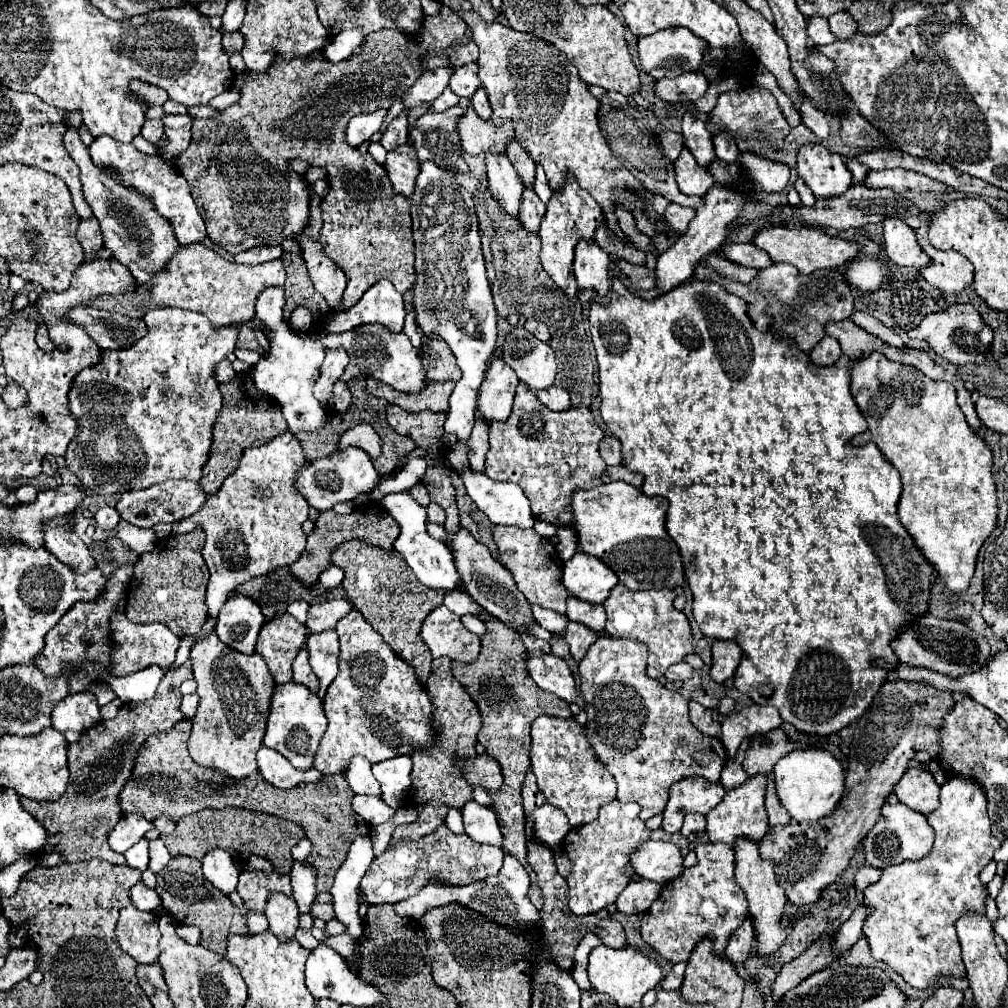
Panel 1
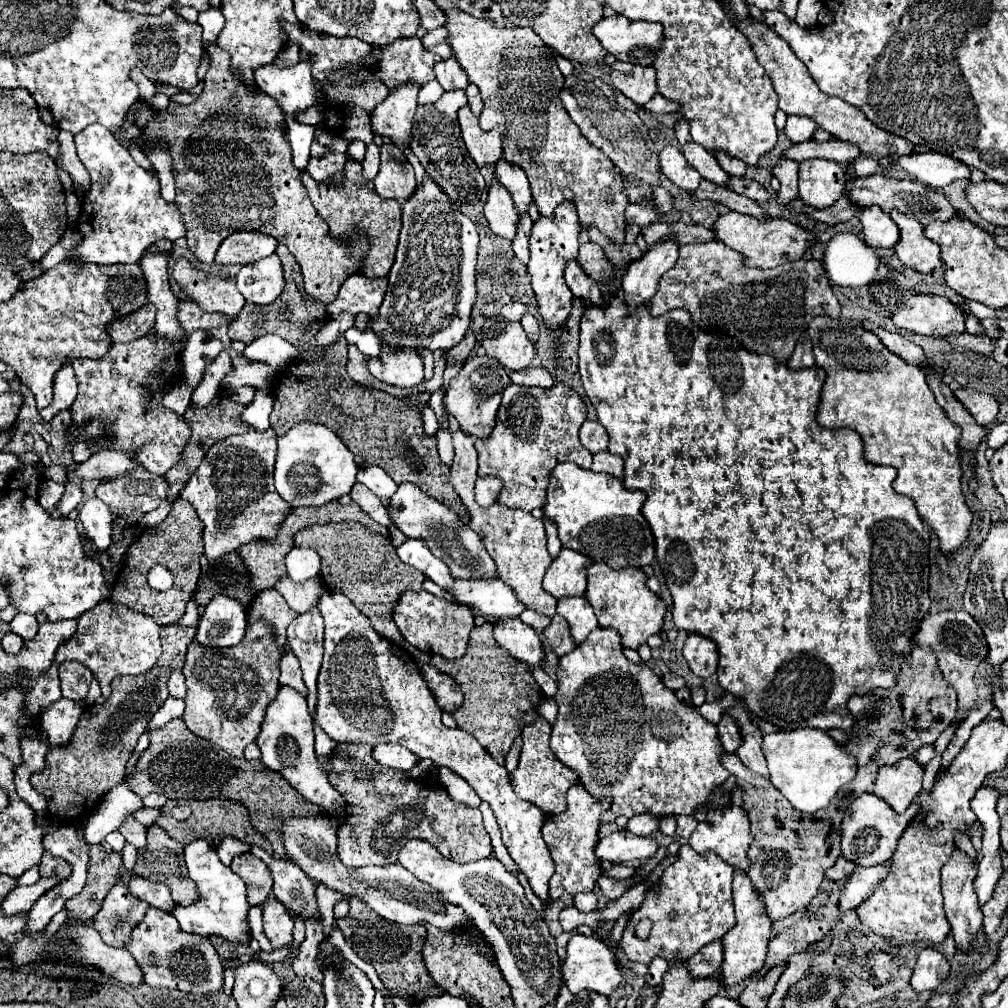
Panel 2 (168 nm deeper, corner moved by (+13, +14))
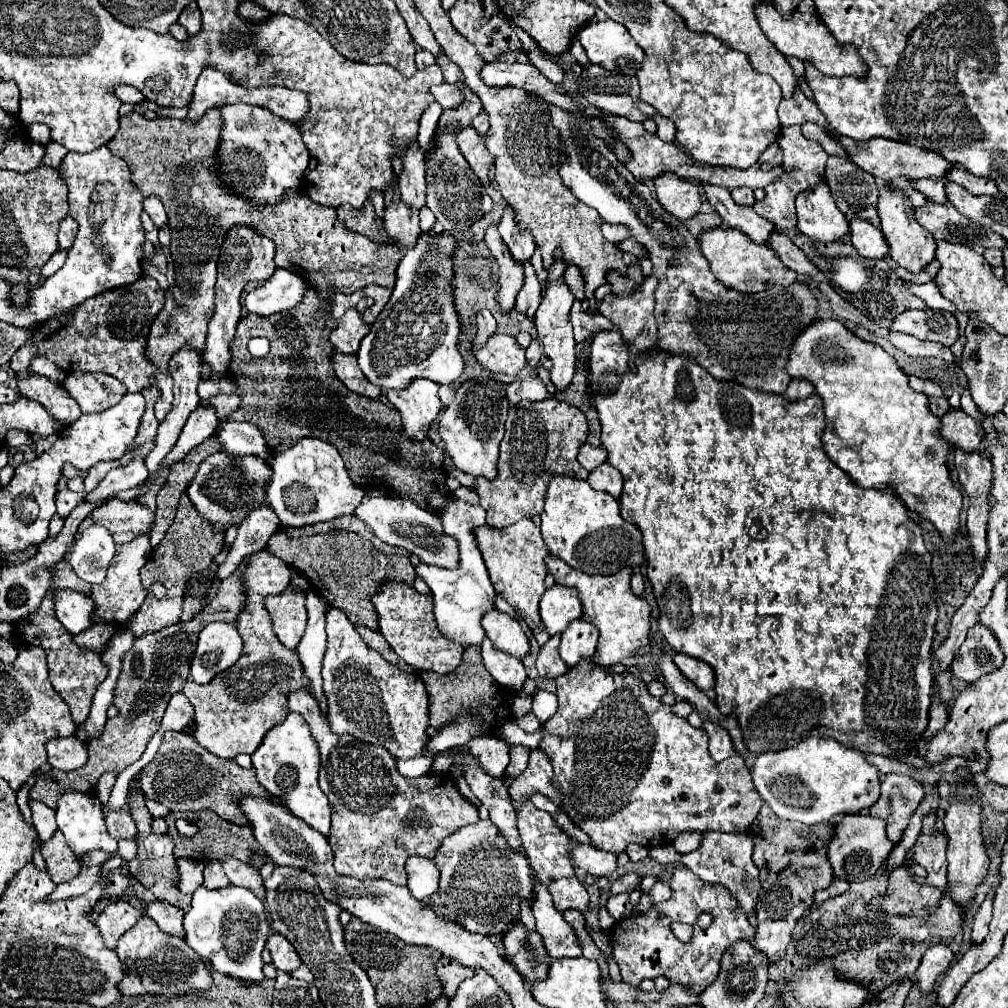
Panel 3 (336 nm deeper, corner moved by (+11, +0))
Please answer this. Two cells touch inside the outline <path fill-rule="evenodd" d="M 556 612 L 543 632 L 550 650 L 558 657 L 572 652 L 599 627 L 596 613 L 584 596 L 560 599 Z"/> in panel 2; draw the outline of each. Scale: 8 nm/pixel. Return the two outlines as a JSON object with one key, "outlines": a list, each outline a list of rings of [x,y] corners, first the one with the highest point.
{"outlines":[[[[584,596],[560,599],[557,601],[556,612],[566,620],[574,644],[583,643],[599,627],[596,613]]],[[[557,613],[552,616],[551,622],[548,623],[543,632],[546,640],[548,640],[550,650],[558,657],[569,654],[577,646],[570,637],[570,629],[568,629],[566,620]]]]}

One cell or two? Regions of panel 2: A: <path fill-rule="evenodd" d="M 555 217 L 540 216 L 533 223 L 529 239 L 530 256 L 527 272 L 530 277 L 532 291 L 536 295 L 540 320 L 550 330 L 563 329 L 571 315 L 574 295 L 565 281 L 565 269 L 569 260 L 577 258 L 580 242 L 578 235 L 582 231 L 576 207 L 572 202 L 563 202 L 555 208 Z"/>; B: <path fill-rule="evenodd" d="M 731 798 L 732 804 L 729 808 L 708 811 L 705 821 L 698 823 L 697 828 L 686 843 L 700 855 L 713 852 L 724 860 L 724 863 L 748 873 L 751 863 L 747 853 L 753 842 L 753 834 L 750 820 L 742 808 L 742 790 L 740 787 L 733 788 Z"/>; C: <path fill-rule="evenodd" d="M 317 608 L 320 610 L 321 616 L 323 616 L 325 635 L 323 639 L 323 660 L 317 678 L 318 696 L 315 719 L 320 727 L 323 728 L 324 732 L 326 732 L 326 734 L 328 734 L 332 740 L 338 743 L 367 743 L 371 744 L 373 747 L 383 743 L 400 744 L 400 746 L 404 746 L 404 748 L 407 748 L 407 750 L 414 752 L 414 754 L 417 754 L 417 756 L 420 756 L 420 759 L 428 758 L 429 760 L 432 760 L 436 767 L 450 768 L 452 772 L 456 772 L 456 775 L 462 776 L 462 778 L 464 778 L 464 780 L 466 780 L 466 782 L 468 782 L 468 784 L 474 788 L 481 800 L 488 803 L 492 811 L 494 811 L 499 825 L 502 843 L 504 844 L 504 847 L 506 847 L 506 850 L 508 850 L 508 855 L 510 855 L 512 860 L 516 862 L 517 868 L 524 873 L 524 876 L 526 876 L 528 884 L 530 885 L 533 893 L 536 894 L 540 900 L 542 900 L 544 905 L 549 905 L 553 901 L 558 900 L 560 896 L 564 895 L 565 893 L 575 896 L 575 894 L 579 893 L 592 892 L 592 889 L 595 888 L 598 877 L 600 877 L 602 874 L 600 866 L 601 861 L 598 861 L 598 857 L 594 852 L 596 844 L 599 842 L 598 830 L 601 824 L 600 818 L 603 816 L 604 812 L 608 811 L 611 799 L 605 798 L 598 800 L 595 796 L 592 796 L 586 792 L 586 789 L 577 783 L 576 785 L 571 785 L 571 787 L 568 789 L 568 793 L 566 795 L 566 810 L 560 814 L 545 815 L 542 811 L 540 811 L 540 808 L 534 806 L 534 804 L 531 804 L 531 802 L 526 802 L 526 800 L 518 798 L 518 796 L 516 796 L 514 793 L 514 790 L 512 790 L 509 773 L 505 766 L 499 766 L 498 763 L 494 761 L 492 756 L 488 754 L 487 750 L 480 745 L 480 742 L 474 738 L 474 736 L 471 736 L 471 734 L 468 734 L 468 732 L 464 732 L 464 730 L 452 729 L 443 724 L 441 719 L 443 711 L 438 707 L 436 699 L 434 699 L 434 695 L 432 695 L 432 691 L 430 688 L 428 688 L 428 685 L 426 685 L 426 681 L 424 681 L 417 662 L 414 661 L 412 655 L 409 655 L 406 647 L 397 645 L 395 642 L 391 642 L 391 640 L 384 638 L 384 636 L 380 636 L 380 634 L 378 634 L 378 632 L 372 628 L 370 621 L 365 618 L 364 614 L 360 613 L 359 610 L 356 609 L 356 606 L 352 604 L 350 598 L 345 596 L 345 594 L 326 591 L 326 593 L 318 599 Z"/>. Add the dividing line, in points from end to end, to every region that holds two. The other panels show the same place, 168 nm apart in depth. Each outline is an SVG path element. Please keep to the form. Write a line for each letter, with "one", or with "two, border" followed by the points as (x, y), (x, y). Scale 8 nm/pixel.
A: one
B: one
C: two, border (545, 815), (540, 832), (554, 864), (553, 873), (548, 880), (548, 895), (553, 900)

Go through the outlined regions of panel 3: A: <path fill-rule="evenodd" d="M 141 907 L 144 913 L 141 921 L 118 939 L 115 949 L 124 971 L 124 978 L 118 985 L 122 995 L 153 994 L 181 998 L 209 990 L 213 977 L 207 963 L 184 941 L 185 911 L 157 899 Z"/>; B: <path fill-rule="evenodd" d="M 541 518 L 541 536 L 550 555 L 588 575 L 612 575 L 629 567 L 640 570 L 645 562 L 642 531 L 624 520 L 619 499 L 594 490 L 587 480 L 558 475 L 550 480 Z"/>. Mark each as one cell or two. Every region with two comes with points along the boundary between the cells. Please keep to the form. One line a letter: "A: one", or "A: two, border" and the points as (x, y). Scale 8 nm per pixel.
A: two, border (144, 914), (167, 933), (182, 937)
B: one

